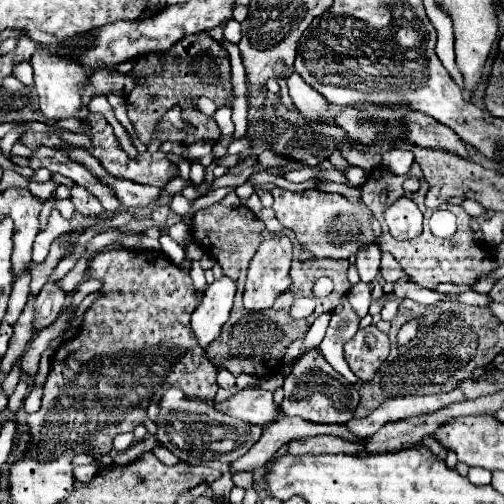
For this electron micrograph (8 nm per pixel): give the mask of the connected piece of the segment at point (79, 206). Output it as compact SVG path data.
M75 185L71 189L71 201L75 203L75 209L83 215L83 217L99 217L105 209L101 207L99 199L95 195L91 195L87 189Z

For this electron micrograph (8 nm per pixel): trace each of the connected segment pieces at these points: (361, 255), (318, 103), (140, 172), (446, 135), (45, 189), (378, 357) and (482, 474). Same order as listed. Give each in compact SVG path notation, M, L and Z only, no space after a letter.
M371 243L369 247L363 247L357 253L357 269L363 283L371 283L375 279L379 271L379 261L381 261L381 251L375 243Z
M293 73L287 79L289 95L295 103L295 107L307 117L307 119L323 119L329 111L329 103L323 95L319 95L313 87L309 87L297 73Z
M89 113L85 119L83 119L83 125L75 131L75 133L81 133L81 135L89 135L89 139L93 141L93 147L87 149L105 169L107 173L111 173L113 177L119 177L119 179L131 179L135 183L143 183L143 185L155 185L155 187L165 187L173 177L179 175L177 167L167 159L167 155L163 151L157 151L157 153L139 153L137 159L131 159L117 143L117 137L113 135L113 127L107 123L107 119L101 115L101 113Z
M411 111L411 119L405 119L403 123L407 129L409 141L413 141L415 145L429 147L429 149L443 149L459 157L469 157L469 149L457 137L457 133L441 125L437 119L419 111Z
M49 179L49 181L45 181L45 183L39 183L39 181L31 181L31 183L29 183L31 195L37 195L37 199L41 199L41 203L49 201L51 197L55 197L57 187L59 187L59 183L55 183L53 179Z
M369 325L369 327L365 327L365 329L359 329L359 331L355 333L355 337L345 343L343 349L345 349L345 361L349 363L351 371L353 371L361 381L371 381L371 379L375 377L377 369L381 367L381 363L383 363L383 361L387 359L387 355L389 355L389 339L387 339L387 335L381 333L375 325Z
M471 467L467 477L473 485L489 485L491 483L491 471L481 469L481 467Z

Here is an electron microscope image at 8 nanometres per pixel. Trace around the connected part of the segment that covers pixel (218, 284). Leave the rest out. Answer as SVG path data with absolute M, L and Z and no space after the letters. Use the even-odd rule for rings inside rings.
M229 277L213 281L207 287L203 301L191 315L191 329L195 333L199 347L207 349L207 345L221 335L221 329L231 313L233 297L235 297L235 283Z

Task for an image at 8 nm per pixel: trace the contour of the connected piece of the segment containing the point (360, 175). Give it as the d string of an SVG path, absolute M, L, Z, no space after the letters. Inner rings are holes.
M349 165L349 169L345 171L345 177L347 177L355 187L361 187L361 185L367 181L367 173L365 173L361 167L353 167L353 165Z

